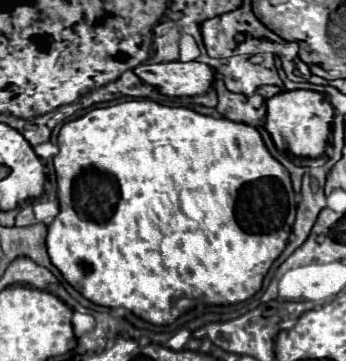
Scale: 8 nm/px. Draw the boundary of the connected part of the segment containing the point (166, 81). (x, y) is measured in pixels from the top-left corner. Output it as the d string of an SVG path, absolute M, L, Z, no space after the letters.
M199 61L143 63L133 71L141 81L157 87L167 97L201 95L213 85L213 69Z

